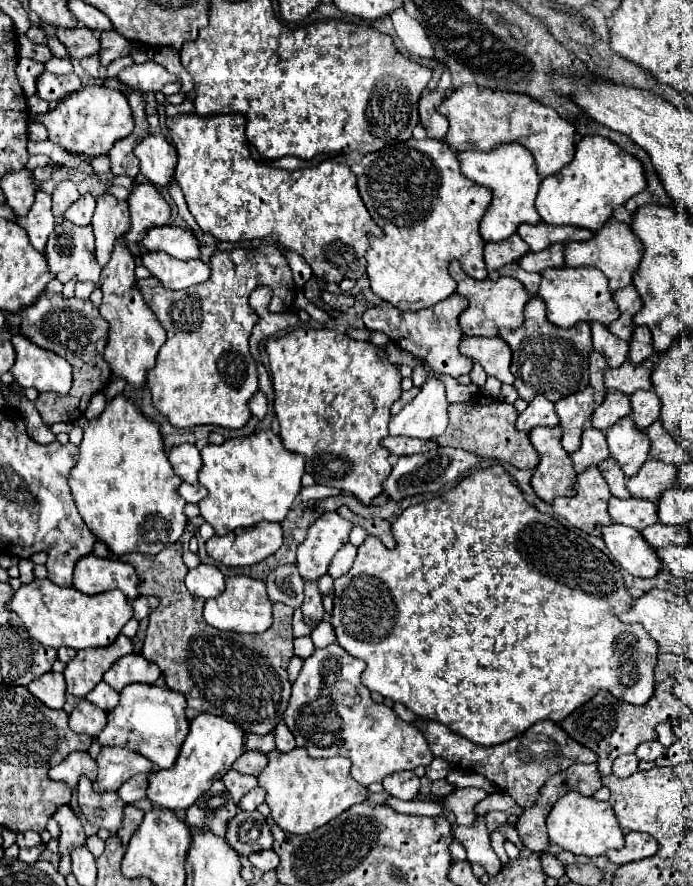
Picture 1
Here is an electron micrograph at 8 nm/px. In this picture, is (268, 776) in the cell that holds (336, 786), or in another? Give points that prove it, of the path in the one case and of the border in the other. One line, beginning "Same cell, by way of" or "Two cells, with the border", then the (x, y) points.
Same cell, by way of (326, 795), (304, 806)

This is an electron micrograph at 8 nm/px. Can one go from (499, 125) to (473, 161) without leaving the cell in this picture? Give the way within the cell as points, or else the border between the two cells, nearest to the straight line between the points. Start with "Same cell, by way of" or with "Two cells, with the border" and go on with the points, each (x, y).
Two cells, with the border (456, 152), (473, 150), (490, 152), (497, 148), (497, 146), (516, 142), (524, 146), (533, 155), (537, 163), (539, 176), (542, 179)

